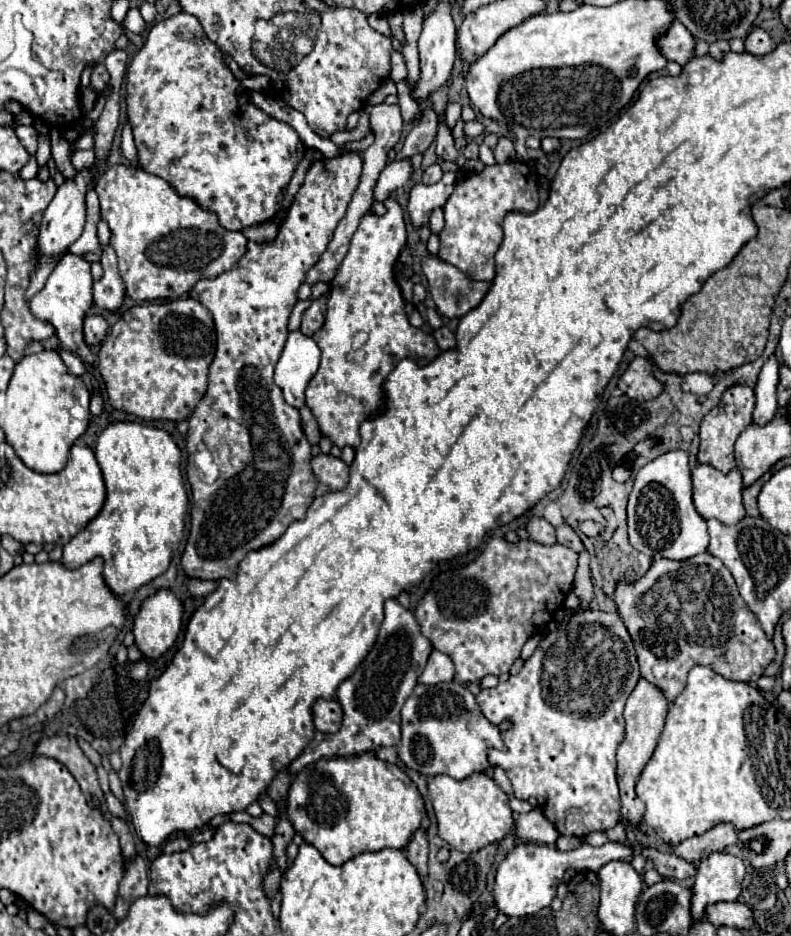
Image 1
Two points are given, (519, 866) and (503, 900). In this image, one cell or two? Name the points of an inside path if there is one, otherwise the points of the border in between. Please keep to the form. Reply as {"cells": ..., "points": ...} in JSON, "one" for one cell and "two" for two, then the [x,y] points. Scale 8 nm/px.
{"cells":"one","points":[[513,903]]}

